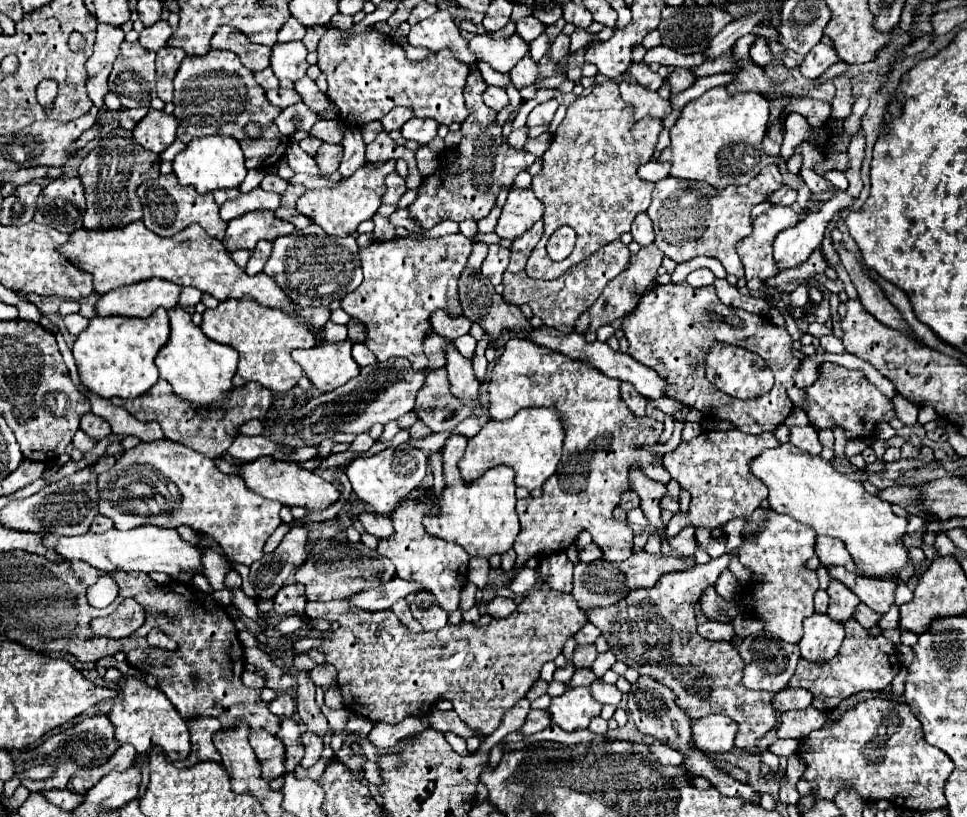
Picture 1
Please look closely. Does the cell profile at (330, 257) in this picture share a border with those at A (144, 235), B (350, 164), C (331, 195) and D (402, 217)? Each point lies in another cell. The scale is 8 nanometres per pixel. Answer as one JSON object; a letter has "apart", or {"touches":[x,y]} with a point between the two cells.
{"A":{"touches":[278,286]},"B":"apart","C":{"touches":[329,234]},"D":"apart"}

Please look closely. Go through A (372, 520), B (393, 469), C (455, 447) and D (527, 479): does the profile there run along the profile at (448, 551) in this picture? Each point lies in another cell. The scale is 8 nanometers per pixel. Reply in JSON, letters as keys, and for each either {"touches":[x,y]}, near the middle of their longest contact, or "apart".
{"A":{"touches":[392,529]},"B":{"touches":[398,503]},"C":{"touches":[443,538]},"D":"apart"}

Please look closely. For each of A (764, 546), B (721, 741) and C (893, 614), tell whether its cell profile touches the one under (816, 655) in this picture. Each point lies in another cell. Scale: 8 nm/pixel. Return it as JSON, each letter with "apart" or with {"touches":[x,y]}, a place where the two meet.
{"A":{"touches":[802,627]},"B":"apart","C":"apart"}

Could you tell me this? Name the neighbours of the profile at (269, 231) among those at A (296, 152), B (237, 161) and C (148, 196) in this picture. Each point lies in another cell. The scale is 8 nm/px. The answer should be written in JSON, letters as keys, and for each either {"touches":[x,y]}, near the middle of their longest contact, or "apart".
{"A":"apart","B":"apart","C":{"touches":[225,231]}}

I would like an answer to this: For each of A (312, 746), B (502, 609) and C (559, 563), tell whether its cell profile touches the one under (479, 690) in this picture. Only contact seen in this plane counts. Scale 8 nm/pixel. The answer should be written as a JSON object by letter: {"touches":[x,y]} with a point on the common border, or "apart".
{"A":"apart","B":{"touches":[509,614]},"C":{"touches":[556,590]}}

